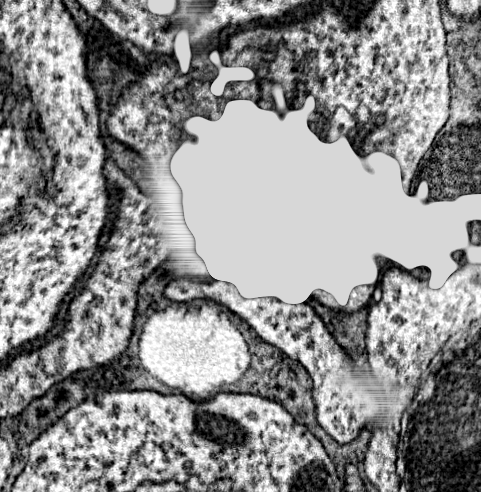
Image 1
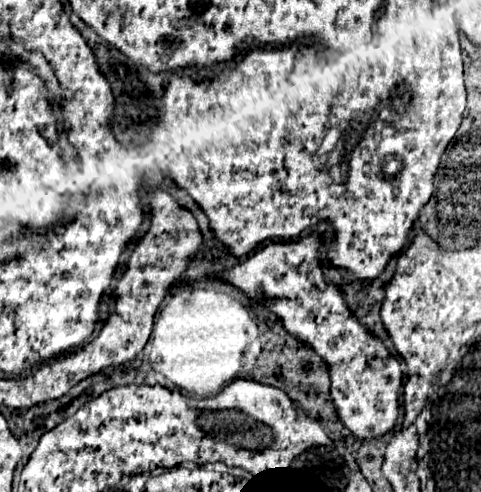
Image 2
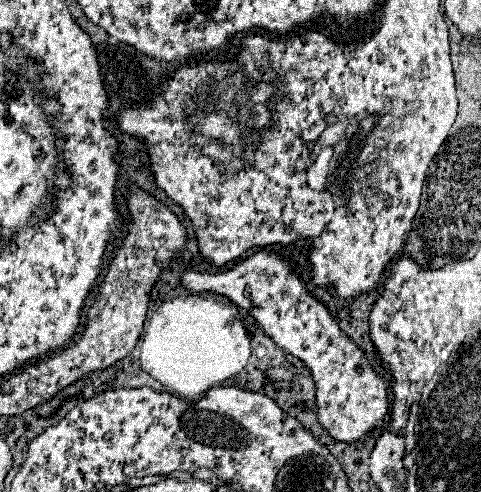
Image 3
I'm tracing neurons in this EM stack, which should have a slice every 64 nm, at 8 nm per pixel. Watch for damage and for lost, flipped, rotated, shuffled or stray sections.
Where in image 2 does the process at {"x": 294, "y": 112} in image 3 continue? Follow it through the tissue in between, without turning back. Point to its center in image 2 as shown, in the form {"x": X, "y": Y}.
{"x": 242, "y": 140}

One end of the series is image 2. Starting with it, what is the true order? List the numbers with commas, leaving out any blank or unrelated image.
2, 3, 1

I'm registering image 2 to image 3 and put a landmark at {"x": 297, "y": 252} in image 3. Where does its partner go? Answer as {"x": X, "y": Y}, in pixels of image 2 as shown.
{"x": 306, "y": 248}

